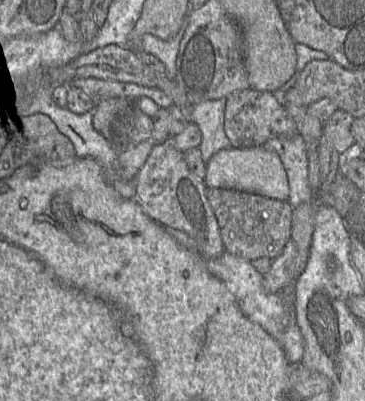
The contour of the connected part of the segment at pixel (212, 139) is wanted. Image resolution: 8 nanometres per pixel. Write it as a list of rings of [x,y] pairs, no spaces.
[[[226,97],[198,103],[190,109],[190,121],[196,123],[202,133],[199,146],[202,159],[207,164],[213,155],[232,147],[224,129]]]

